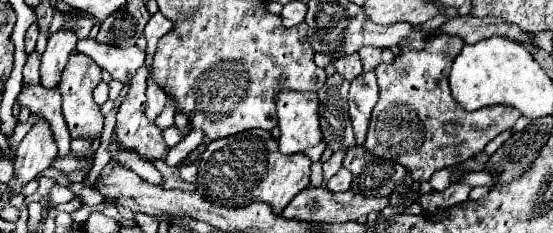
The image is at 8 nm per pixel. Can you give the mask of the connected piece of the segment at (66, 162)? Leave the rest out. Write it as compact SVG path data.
M74 153L66 155L66 157L56 157L56 161L52 163L52 167L56 167L58 171L74 171L74 169L80 169L80 167L86 167L90 169L92 161L86 159L86 157L76 157Z

